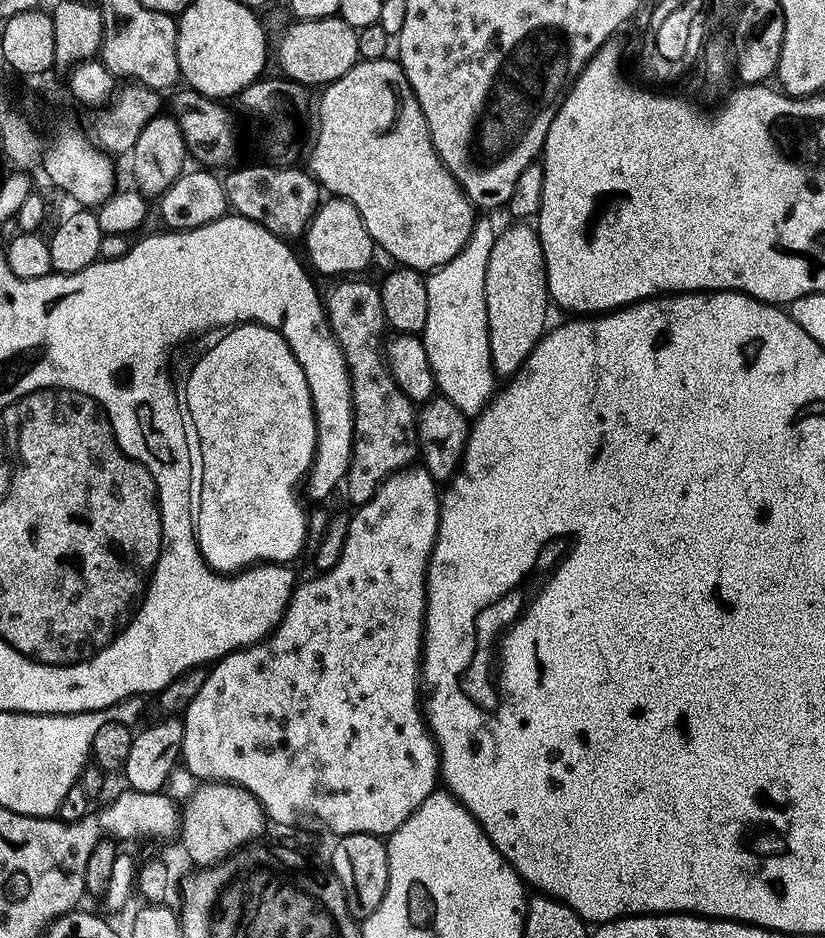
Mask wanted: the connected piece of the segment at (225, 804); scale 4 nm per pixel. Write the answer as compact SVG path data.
M200 782L195 786L192 797L182 804L178 840L190 855L200 856L201 865L218 864L259 837L262 809L254 794L227 782Z

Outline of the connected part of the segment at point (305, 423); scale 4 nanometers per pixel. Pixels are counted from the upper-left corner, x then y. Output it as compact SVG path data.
M238 324L223 333L224 336L209 352L200 356L200 361L192 368L184 388L182 384L182 400L186 405L186 416L190 421L193 433L200 432L200 448L198 444L198 511L194 516L196 541L200 544L200 552L208 567L213 572L235 574L265 562L269 564L287 565L296 555L304 551L304 541L307 538L306 508L300 505L300 492L308 472L312 468L312 459L316 457L316 411L314 410L313 394L306 382L306 374L294 358L286 338L265 324Z

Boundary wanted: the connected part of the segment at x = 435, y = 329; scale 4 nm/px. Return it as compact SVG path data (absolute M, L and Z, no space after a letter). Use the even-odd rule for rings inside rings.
M477 219L467 246L450 258L450 262L429 271L426 276L426 299L430 305L422 333L426 358L430 358L430 370L436 379L439 395L454 402L454 406L458 406L458 410L469 418L483 412L498 388L498 377L492 369L484 293L486 266L497 235L498 228L490 221Z

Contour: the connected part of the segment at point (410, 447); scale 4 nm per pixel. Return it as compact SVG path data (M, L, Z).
M344 278L326 292L326 311L328 324L332 327L334 338L344 352L348 376L352 380L352 409L354 410L354 442L350 445L350 466L346 477L348 496L353 505L359 506L370 502L374 494L396 472L403 472L418 456L418 441L416 439L417 405L401 390L388 369L386 355L386 325L382 314L382 298L380 289L375 283L367 284L364 278Z

